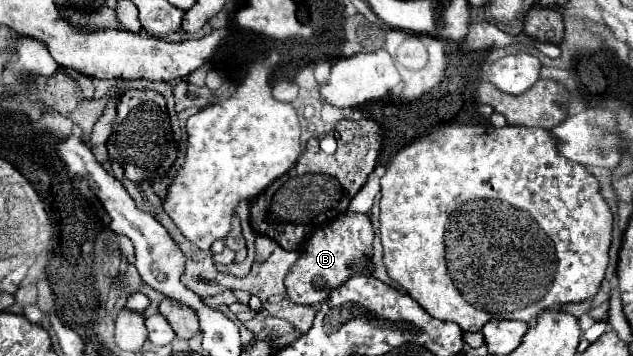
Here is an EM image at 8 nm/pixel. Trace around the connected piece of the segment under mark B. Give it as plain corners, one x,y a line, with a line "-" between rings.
345,213
339,219
331,221
329,225
317,229
307,243
303,243
303,253
295,267
291,269
291,275
285,279
287,297
293,303
301,305
317,305
327,299
331,293
331,287
339,287
343,279
349,279
353,271
349,269
351,263
357,263
361,257
365,257
371,251
373,245
373,227
371,219
365,213

